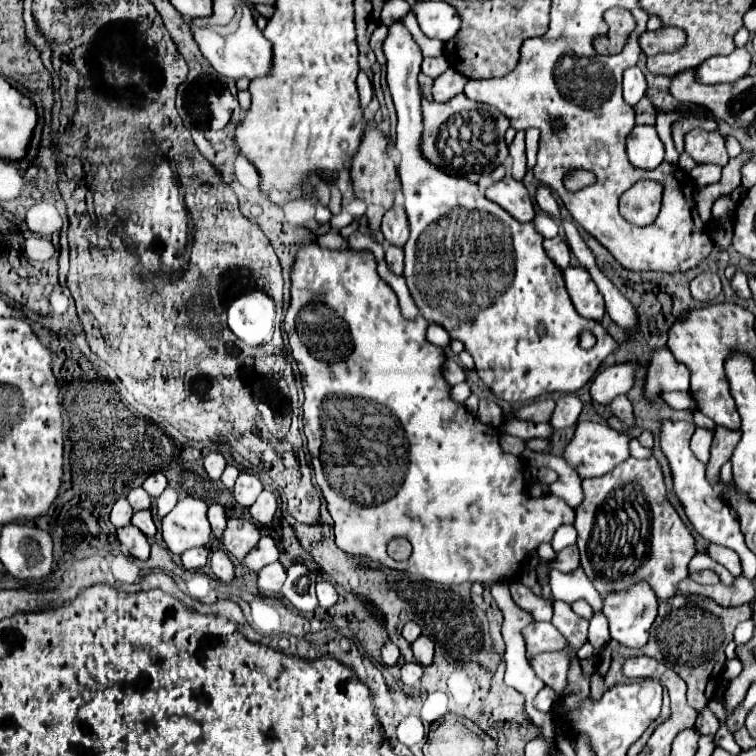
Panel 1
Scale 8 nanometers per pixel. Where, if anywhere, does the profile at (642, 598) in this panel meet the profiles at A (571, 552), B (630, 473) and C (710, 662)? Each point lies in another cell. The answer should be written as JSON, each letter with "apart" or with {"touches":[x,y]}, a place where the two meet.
{"A":"apart","B":{"touches":[632,586]},"C":{"touches":[648,634]}}

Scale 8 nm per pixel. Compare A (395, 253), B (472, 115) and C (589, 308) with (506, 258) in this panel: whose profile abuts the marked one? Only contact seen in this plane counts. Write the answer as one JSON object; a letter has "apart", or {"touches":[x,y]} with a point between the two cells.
{"A":{"touches":[403,260]},"B":{"touches":[429,159]},"C":{"touches":[573,303]}}

